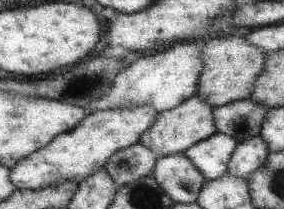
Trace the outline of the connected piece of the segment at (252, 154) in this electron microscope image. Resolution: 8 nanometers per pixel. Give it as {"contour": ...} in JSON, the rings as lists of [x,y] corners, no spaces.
{"contour":[[[259,135],[238,142],[231,152],[226,173],[247,180],[251,172],[263,165],[268,153],[267,145]]]}

